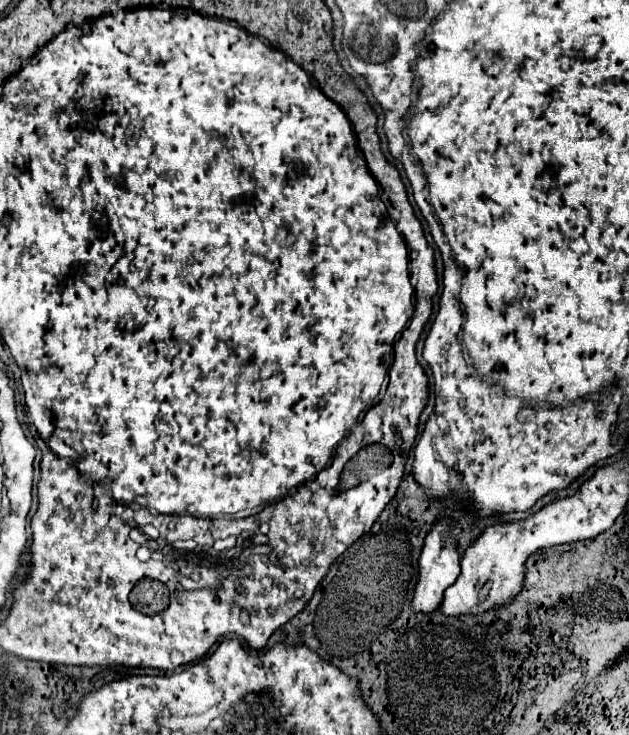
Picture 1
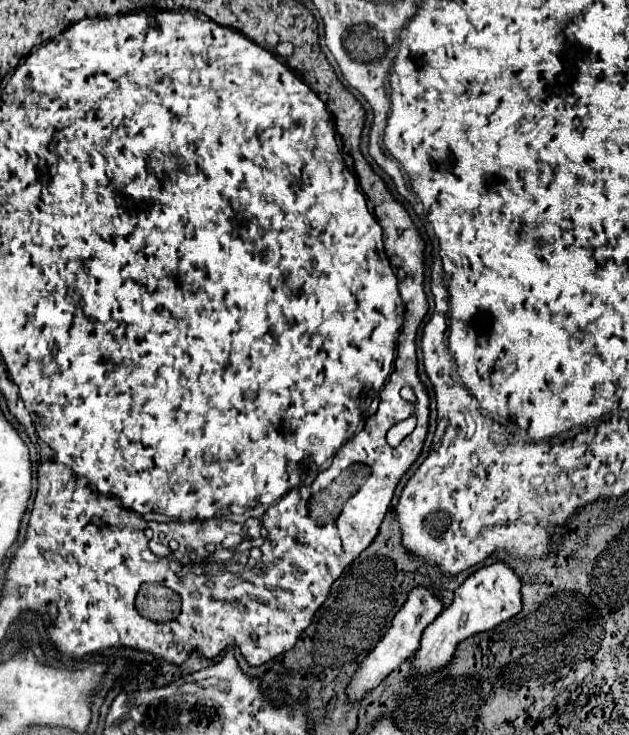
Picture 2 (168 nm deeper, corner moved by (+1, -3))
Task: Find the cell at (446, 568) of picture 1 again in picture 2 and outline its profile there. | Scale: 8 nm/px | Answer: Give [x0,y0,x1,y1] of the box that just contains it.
[348,585,444,701]

